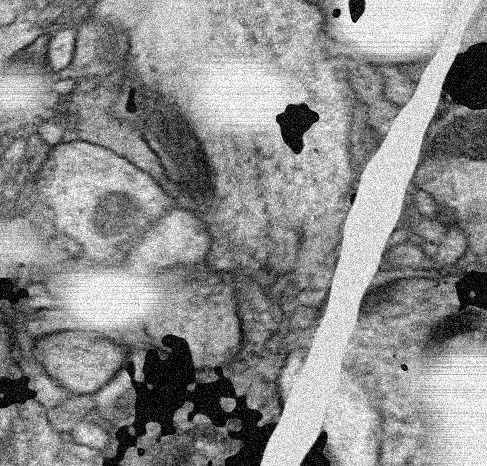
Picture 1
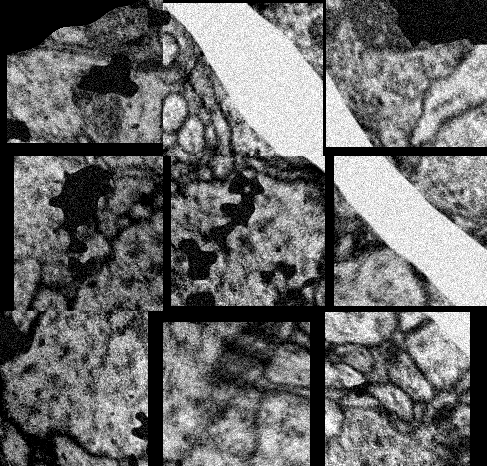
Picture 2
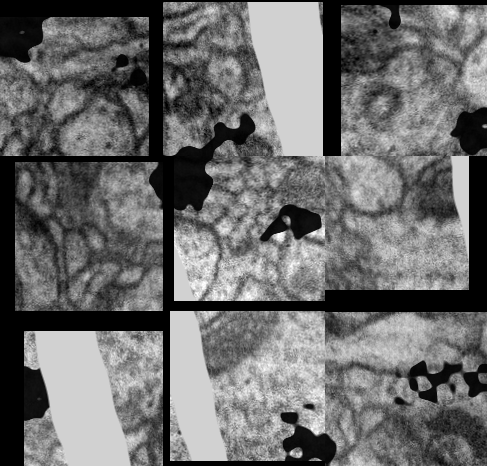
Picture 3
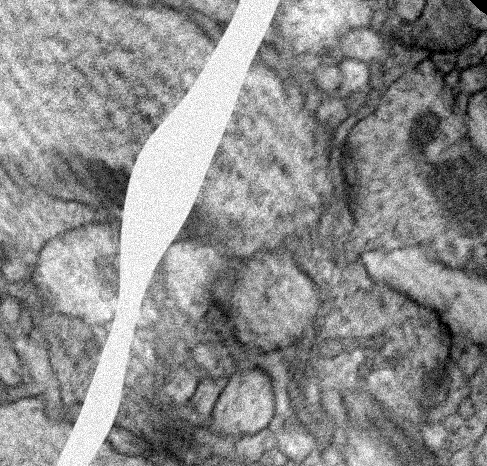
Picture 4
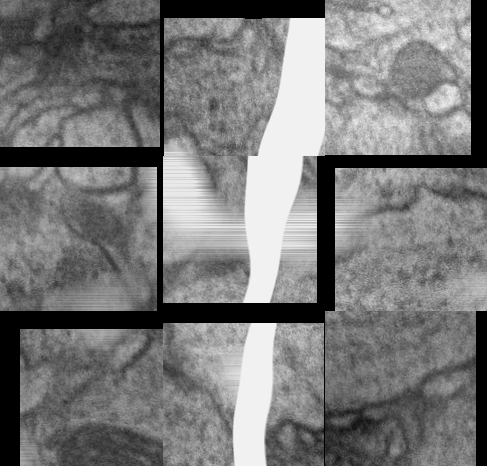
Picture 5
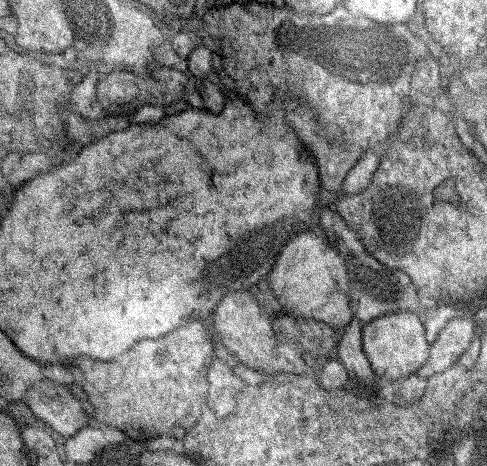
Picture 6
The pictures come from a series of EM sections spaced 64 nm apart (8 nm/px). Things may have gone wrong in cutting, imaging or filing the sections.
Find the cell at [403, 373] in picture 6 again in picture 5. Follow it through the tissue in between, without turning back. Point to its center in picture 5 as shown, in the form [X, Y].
[98, 140]

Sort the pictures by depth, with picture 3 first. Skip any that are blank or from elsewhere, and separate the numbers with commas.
3, 1, 4, 2, 5, 6

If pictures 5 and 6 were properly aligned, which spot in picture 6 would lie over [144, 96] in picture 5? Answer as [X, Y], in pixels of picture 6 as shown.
[365, 396]

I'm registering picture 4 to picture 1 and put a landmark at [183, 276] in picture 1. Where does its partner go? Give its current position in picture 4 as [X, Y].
[231, 286]

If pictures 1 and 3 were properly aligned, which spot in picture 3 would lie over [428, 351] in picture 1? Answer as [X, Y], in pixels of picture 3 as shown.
[453, 416]

